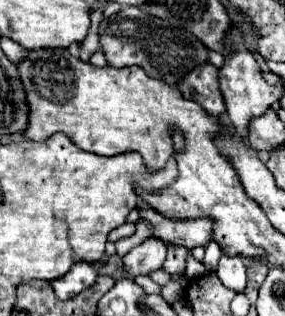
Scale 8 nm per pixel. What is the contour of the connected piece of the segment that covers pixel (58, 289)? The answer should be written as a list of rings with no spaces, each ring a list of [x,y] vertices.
[[[75,263],[71,271],[59,279],[55,279],[51,285],[55,289],[55,295],[59,299],[71,299],[79,295],[83,289],[91,287],[97,279],[97,269],[91,263]]]

